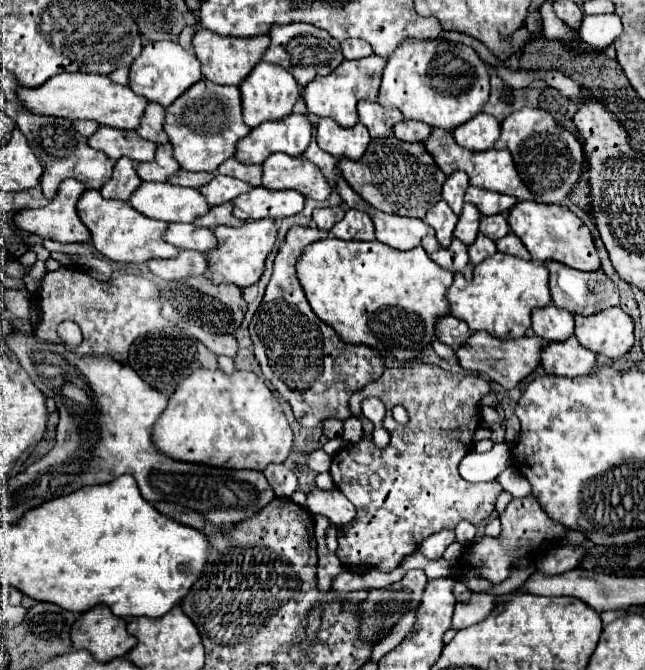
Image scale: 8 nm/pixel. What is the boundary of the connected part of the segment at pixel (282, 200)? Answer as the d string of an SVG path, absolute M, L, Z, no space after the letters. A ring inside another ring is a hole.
M256 187L232 201L234 215L242 221L284 219L304 209L304 197L296 191L270 191Z

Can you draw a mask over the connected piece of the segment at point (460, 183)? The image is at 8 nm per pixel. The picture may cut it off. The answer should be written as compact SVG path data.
M454 171L442 187L442 199L450 205L450 209L456 215L460 215L460 211L462 211L466 189L468 189L468 175L464 171Z

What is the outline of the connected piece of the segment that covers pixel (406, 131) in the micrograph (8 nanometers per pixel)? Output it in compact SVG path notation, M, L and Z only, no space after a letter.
M402 121L394 127L394 135L400 141L420 141L424 143L432 133L432 127L422 121Z

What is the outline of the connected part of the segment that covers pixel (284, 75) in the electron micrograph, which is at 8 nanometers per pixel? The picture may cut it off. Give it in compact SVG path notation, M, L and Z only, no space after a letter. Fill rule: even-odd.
M260 61L252 73L240 83L242 93L242 111L244 111L244 123L250 127L258 127L264 121L280 121L292 113L294 103L298 101L298 83L296 79L282 67Z

